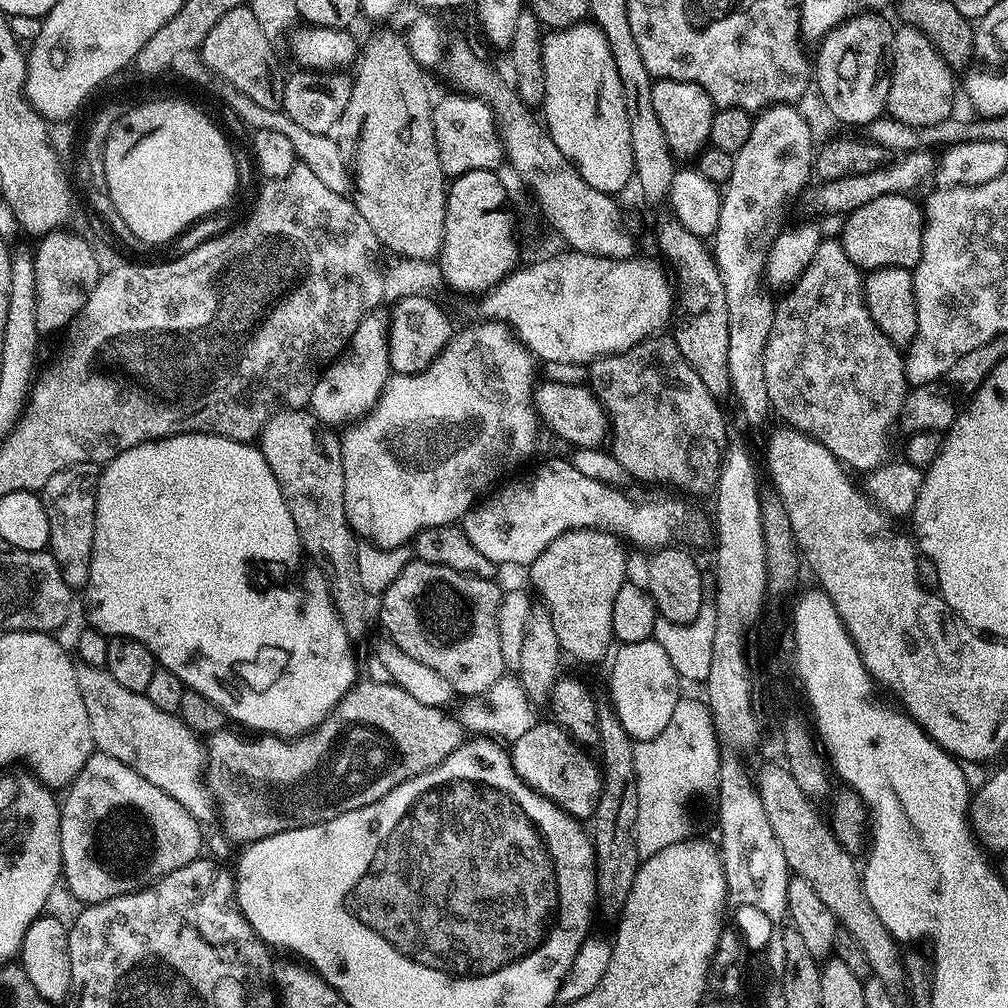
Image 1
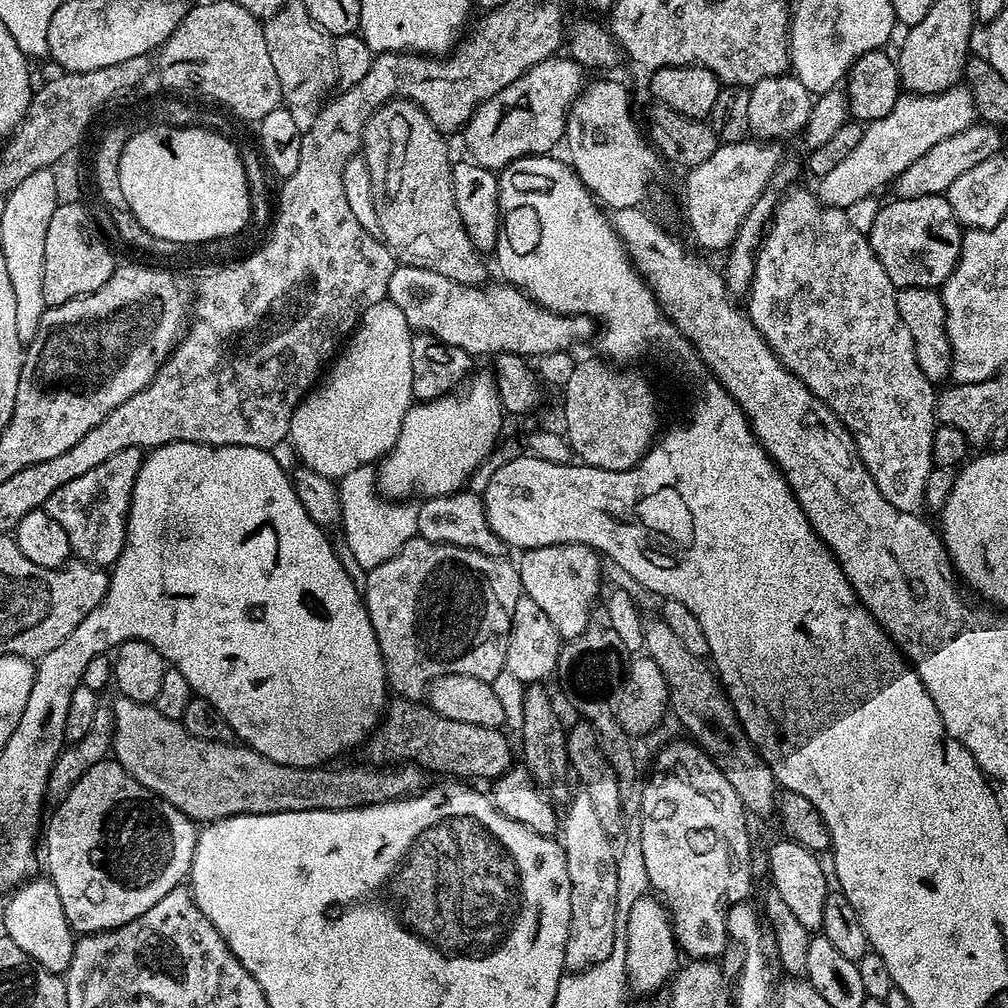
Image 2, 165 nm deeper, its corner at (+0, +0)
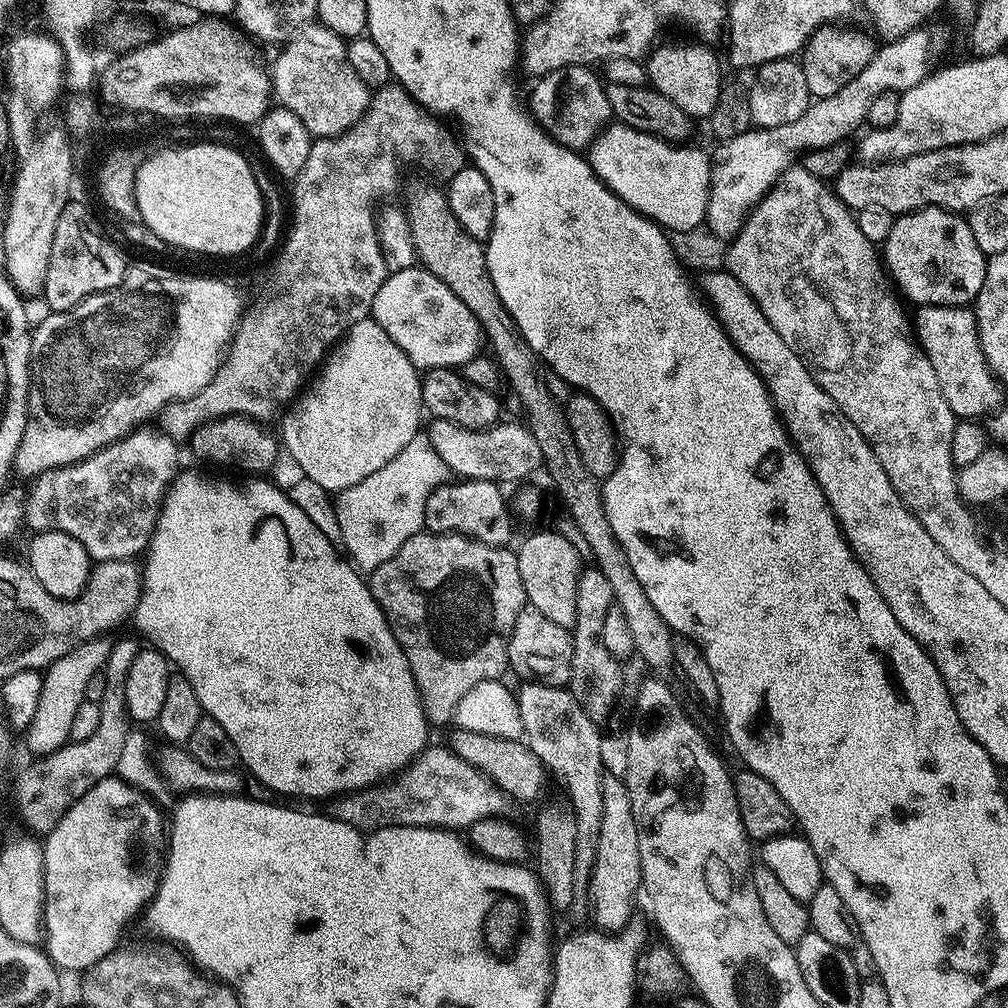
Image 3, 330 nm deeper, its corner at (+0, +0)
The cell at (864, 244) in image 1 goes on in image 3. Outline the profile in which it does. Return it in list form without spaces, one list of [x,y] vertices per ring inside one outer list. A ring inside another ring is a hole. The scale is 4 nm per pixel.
[[[936,207],[919,208],[904,215],[897,215],[893,219],[890,234],[882,245],[882,264],[894,284],[894,279],[896,279],[895,287],[897,289],[900,287],[916,306],[926,304],[971,305],[982,290],[988,269],[988,260],[978,246],[978,242],[974,242],[974,230],[970,230],[967,219],[963,215]]]

